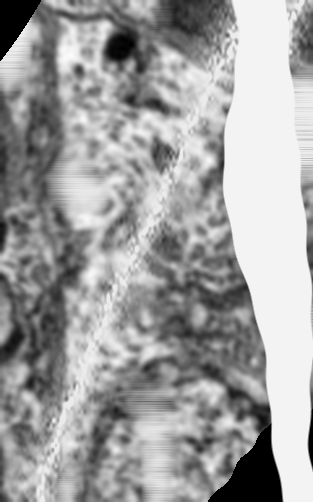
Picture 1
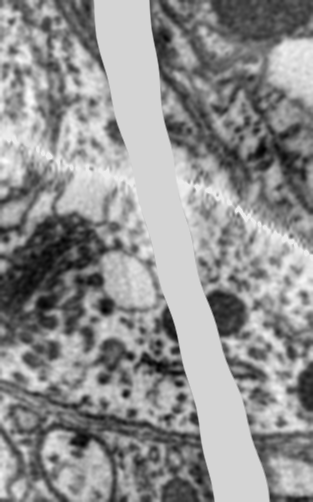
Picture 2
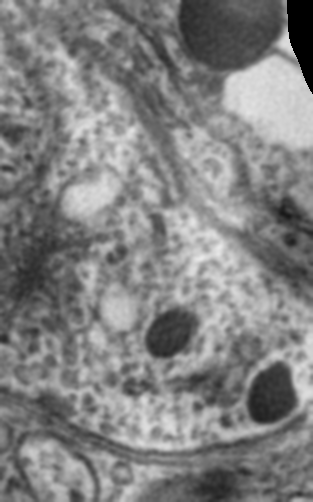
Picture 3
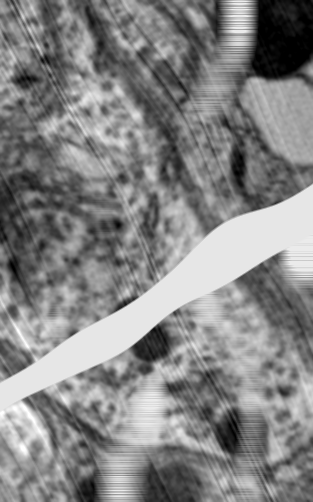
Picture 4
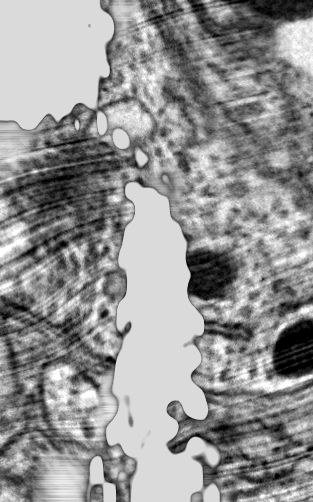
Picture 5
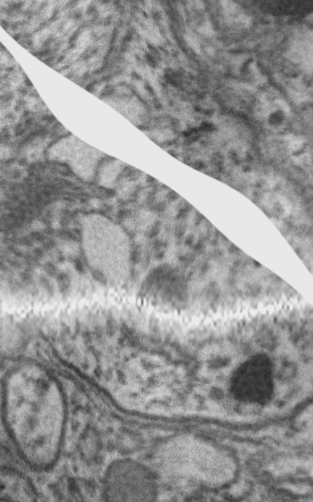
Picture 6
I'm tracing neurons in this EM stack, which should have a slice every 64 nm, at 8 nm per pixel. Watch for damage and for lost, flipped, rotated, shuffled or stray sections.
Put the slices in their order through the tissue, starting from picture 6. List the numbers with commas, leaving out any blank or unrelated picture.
6, 2, 5, 3, 4, 1

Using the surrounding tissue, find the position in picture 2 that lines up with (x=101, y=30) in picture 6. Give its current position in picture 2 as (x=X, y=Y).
(x=43, y=95)

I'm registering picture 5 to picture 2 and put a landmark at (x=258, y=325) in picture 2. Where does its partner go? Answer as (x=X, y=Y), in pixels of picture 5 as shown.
(x=256, y=282)

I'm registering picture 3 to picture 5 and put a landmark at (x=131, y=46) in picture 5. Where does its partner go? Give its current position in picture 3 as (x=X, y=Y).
(x=94, y=110)

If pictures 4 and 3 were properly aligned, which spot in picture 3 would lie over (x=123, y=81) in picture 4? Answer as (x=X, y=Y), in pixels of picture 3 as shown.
(x=117, y=98)

